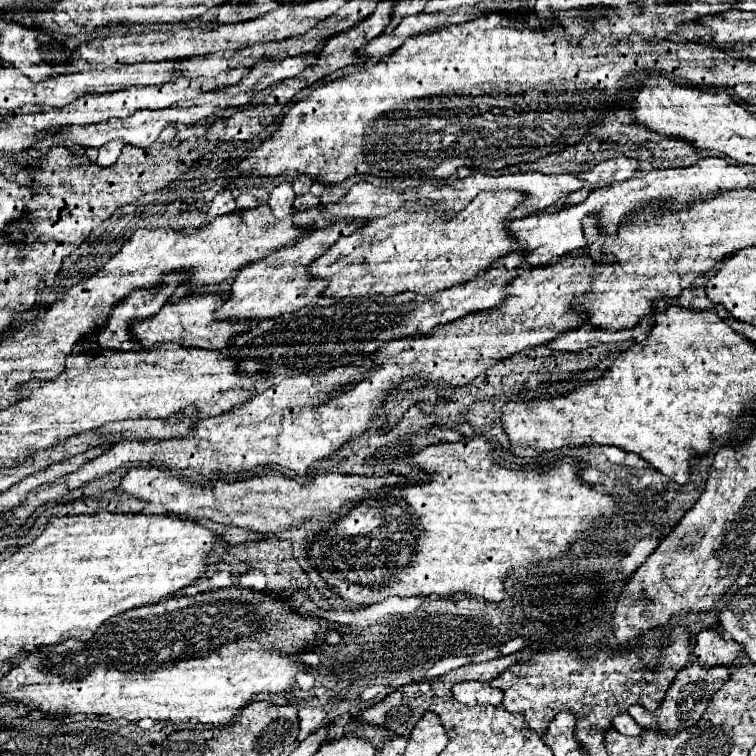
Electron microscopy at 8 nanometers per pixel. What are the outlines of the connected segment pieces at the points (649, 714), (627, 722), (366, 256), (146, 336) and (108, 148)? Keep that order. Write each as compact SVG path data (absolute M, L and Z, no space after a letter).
M689 663L687 667L683 667L677 677L673 679L671 687L665 693L665 699L661 701L661 705L657 707L657 711L647 711L643 705L635 705L631 707L627 713L643 727L643 729L659 729L663 733L675 735L685 731L687 727L695 725L695 721L699 721L699 717L703 715L709 699L723 687L723 683L729 679L729 667L727 665L715 665L715 667L705 667L703 663Z
M621 713L621 715L615 715L613 717L613 727L623 733L623 735L639 735L639 731L643 731L627 713Z
M515 191L479 193L451 221L443 221L435 209L393 211L385 217L377 217L369 227L341 237L311 265L311 273L329 281L323 297L389 297L405 291L433 295L477 277L487 271L493 261L511 251L515 239L505 227L505 217L519 201L523 201L523 195Z
M189 293L179 297L177 301L169 301L163 309L147 319L139 319L131 323L131 335L143 345L143 349L153 349L159 343L171 341L181 347L203 347L203 349L227 349L231 337L245 333L253 321L223 321L215 319L213 313L227 299L227 293Z
M109 141L103 145L103 149L99 149L99 159L97 159L97 165L99 167L109 167L117 161L121 149L123 149L123 141Z

